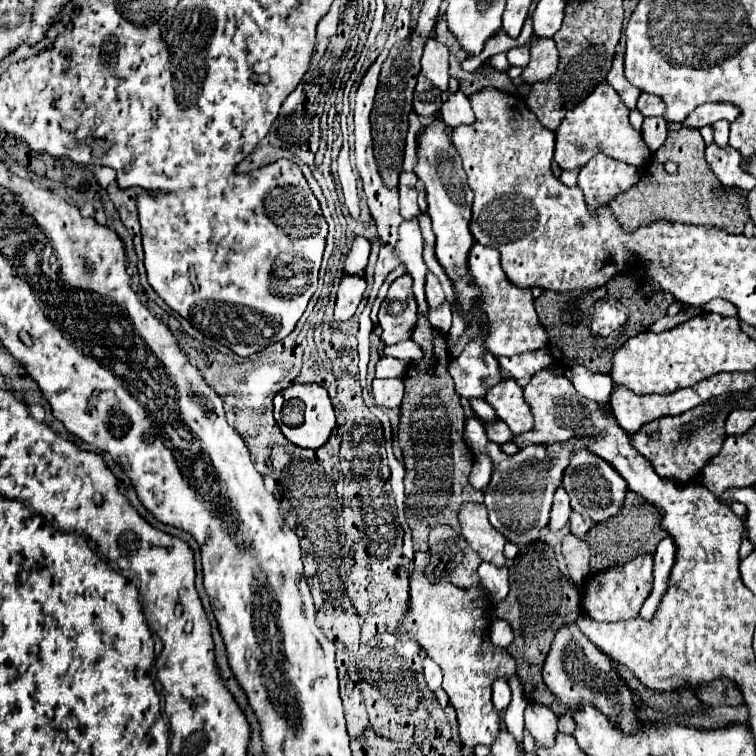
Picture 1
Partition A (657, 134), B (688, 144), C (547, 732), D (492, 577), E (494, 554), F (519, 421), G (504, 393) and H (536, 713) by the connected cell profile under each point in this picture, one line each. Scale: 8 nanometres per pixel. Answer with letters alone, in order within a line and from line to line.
A
B
C H
D
E
F G

